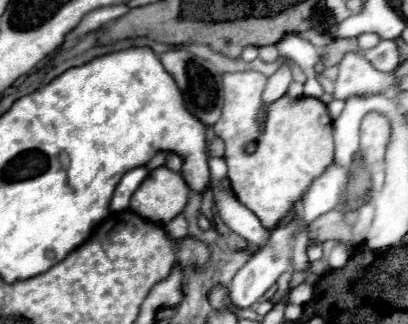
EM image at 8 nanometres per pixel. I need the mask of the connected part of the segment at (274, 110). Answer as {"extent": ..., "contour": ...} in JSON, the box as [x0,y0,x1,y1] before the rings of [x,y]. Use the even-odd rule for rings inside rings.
{"extent":[214,70,334,230],"contour":[[[244,70],[228,72],[222,80],[226,92],[224,110],[214,130],[226,144],[224,160],[228,164],[232,190],[236,198],[260,218],[266,230],[274,230],[306,194],[310,184],[334,162],[334,128],[328,106],[318,98],[300,96],[300,100],[292,100],[284,94],[276,104],[268,104],[268,120],[264,120],[264,132],[260,132],[258,112],[264,108],[262,92],[268,78],[256,70]],[[250,144],[256,144],[254,152],[246,150]]]}

